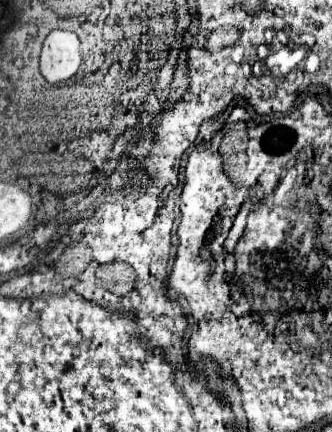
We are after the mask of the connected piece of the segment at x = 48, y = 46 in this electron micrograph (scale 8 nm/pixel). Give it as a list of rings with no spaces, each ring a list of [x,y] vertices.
[[[53,30],[41,50],[41,74],[49,82],[65,82],[77,74],[83,62],[81,40],[75,32]]]

